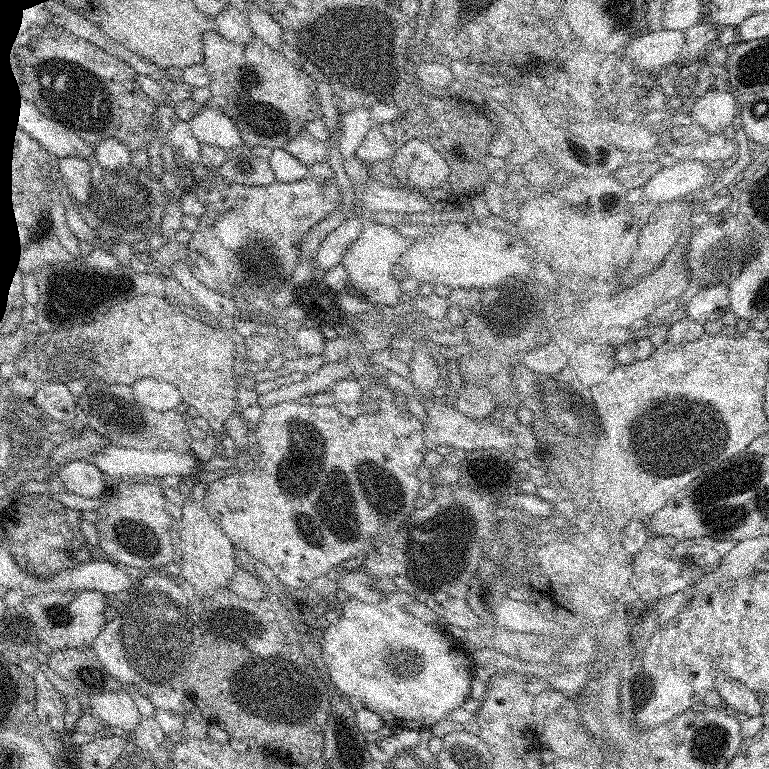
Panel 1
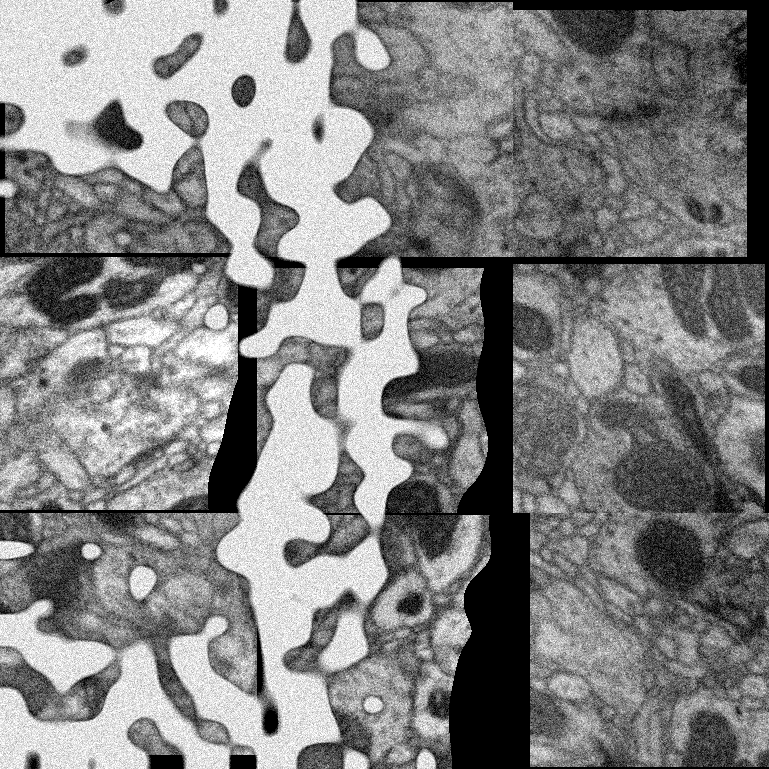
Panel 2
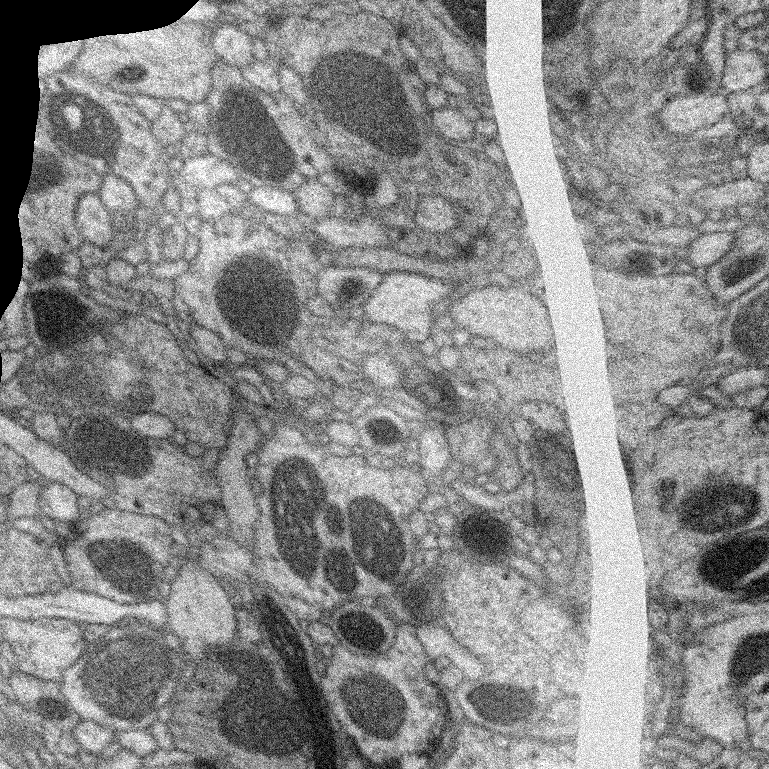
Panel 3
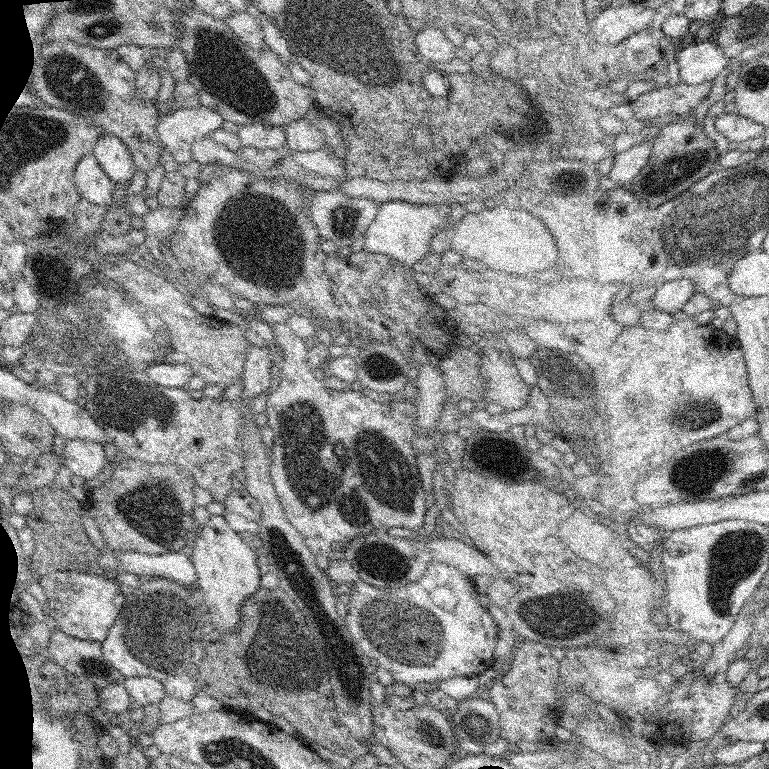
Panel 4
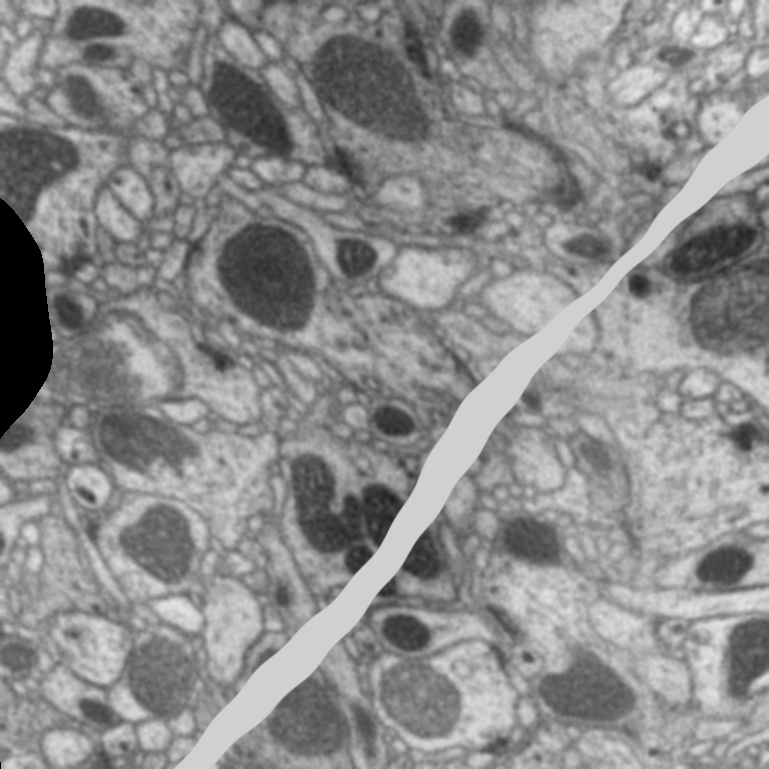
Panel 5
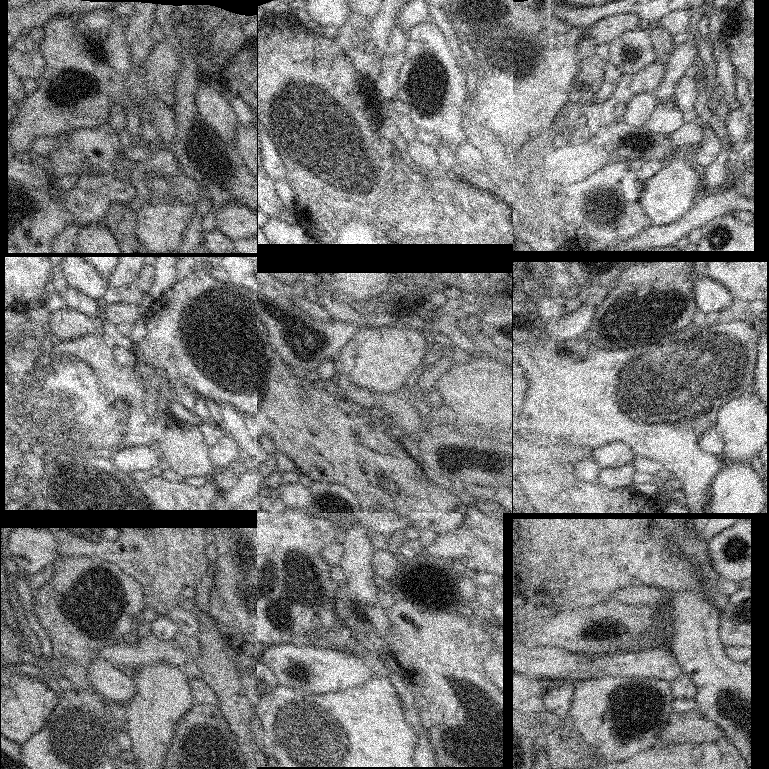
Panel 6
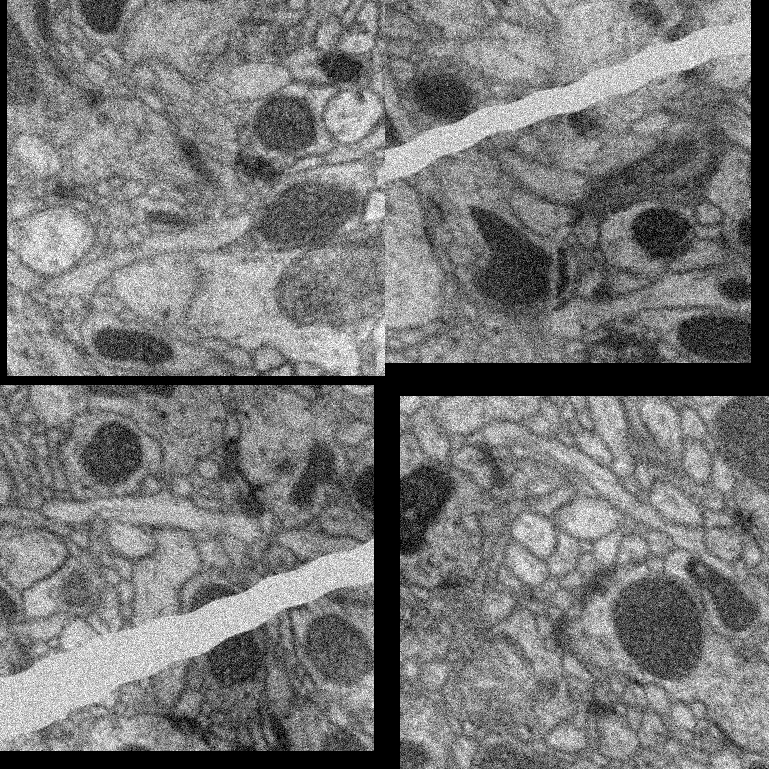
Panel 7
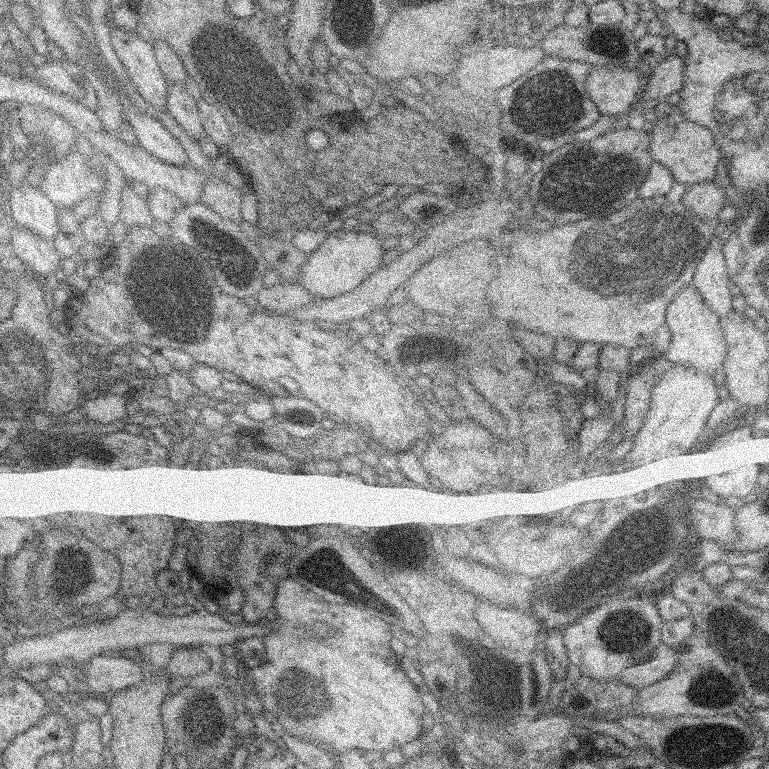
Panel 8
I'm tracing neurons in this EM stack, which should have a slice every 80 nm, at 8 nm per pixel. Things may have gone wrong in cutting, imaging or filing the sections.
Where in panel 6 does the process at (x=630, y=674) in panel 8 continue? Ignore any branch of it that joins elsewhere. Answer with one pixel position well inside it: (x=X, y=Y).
(x=683, y=728)

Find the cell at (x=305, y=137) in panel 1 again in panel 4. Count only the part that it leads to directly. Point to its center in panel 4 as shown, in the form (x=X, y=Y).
(x=299, y=137)

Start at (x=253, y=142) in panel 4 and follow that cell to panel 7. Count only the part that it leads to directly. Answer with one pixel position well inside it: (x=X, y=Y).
(x=677, y=508)

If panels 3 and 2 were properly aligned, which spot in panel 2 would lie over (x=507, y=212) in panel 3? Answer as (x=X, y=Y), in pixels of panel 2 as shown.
(x=613, y=211)

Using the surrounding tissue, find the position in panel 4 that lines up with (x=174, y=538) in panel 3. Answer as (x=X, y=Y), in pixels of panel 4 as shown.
(x=193, y=486)

